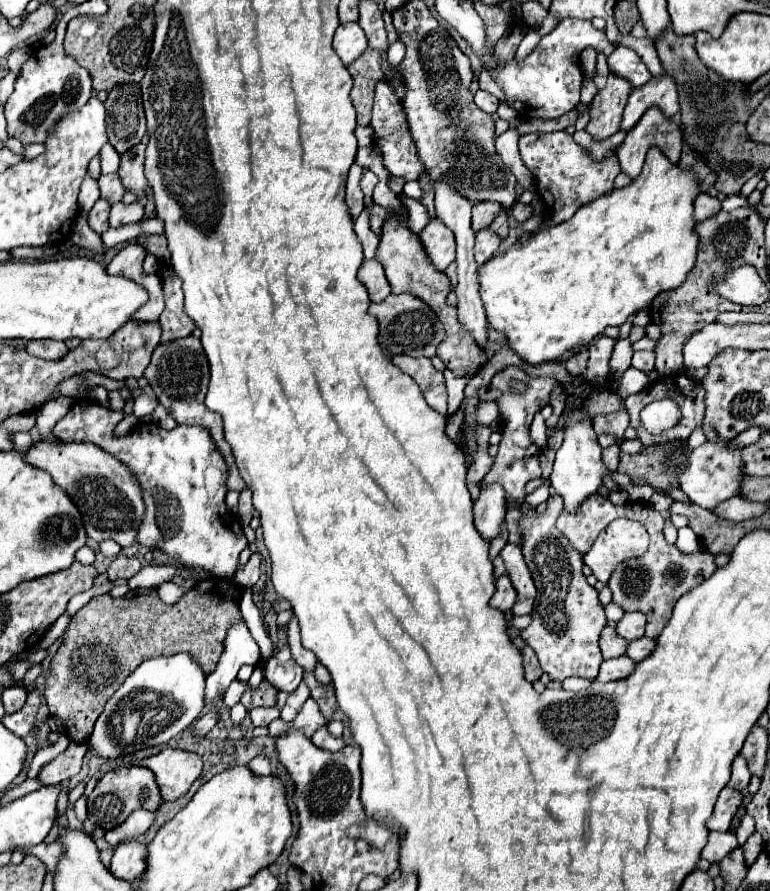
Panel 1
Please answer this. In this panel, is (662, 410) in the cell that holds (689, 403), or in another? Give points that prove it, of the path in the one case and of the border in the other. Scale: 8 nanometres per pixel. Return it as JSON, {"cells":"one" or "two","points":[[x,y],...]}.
{"cells":"two","points":[[675,427],[680,423],[682,413],[673,398],[656,400],[643,409]]}

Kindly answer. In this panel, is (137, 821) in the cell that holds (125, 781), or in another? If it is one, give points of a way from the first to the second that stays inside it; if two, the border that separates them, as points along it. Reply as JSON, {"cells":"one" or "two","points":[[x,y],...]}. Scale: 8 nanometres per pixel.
{"cells":"two","points":[[106,831],[113,830],[120,824],[123,824],[128,819],[128,816],[136,810],[157,811]]}

